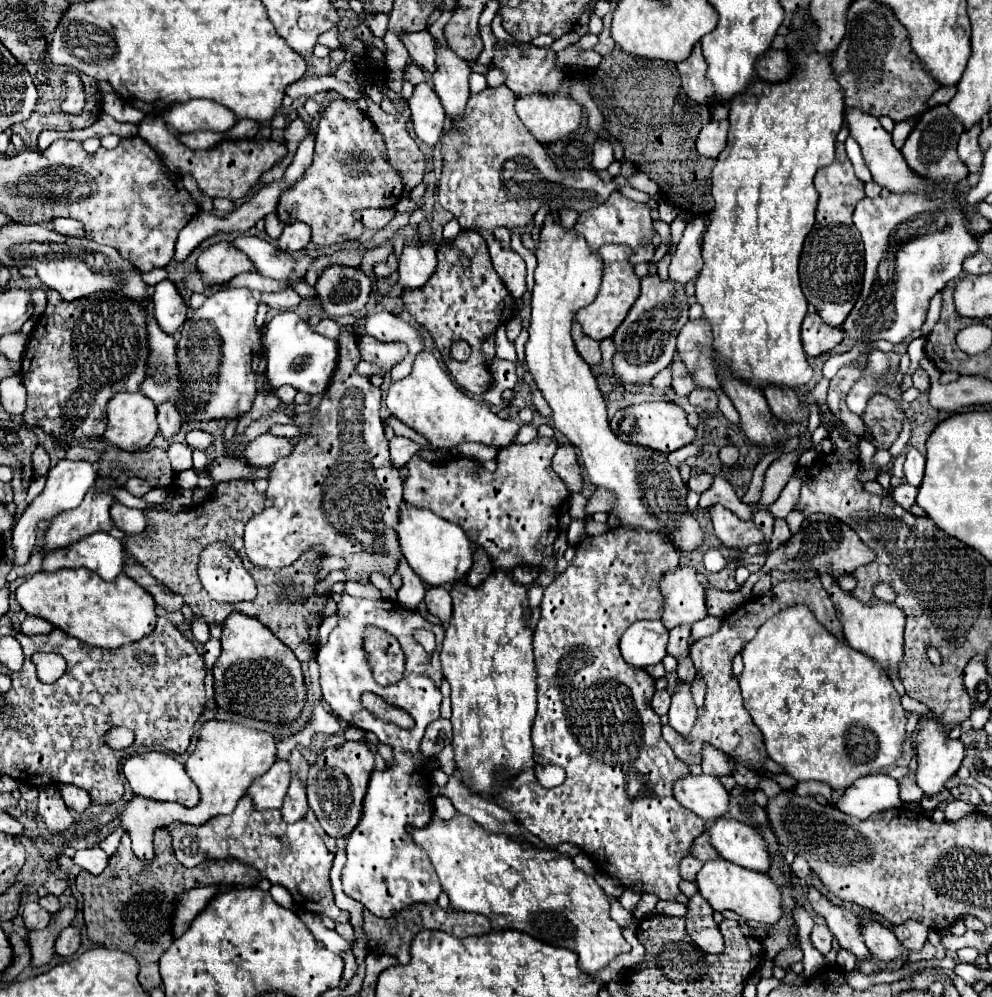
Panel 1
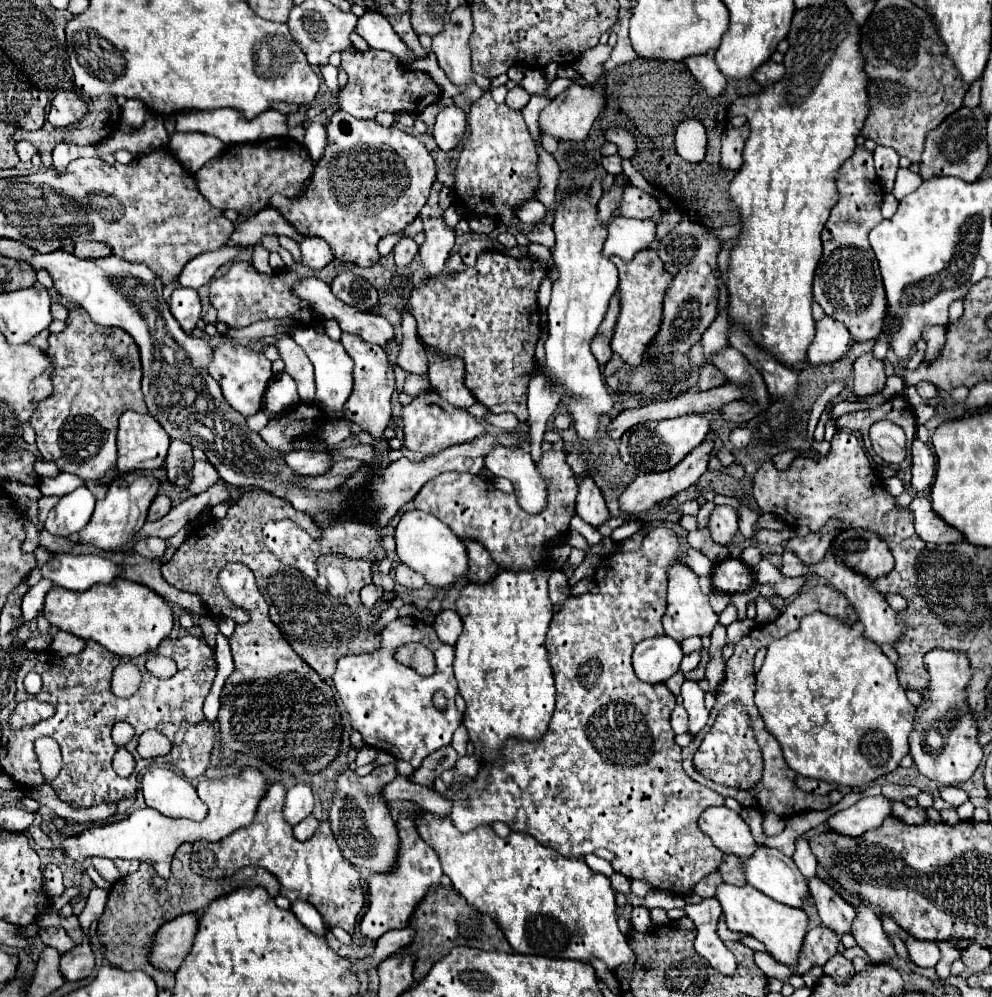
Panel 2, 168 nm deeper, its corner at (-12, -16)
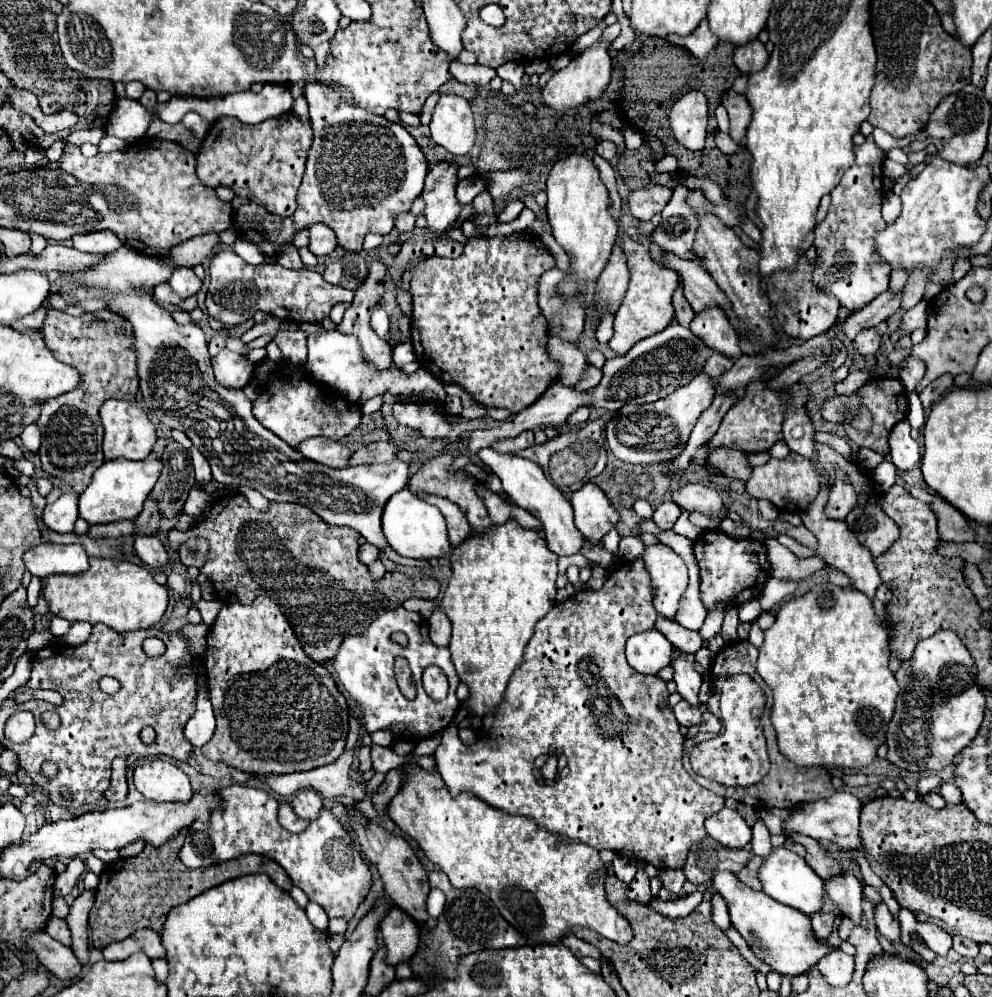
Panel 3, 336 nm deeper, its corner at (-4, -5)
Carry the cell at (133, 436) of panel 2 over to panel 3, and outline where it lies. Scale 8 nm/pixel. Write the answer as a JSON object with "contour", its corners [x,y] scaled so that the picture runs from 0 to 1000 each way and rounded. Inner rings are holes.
{"contour":[[[111,400],[105,408],[101,408],[101,418],[105,426],[105,458],[107,460],[131,460],[131,462],[143,462],[151,456],[155,444],[157,444],[157,428],[149,420],[147,412],[133,402],[123,400]]]}

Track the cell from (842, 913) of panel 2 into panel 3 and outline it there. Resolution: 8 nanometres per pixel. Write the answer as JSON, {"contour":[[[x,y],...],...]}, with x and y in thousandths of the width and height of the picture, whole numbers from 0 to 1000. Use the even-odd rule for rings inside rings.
{"contour":[[[802,838],[800,844],[808,846],[808,848],[813,850],[813,860],[810,860],[810,862],[813,862],[813,866],[823,874],[823,878],[827,878],[829,882],[835,882],[837,878],[849,874],[845,862],[837,860],[835,854],[833,854],[823,842],[815,842],[815,840],[810,840],[810,838]]]}

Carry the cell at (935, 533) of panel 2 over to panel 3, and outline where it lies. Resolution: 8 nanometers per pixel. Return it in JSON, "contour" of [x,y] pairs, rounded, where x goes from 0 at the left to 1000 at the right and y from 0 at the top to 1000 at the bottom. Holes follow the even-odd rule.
{"contour":[[[942,498],[942,505],[938,507],[938,511],[946,519],[946,537],[952,543],[984,543],[982,531],[964,509],[950,503],[948,498]]]}

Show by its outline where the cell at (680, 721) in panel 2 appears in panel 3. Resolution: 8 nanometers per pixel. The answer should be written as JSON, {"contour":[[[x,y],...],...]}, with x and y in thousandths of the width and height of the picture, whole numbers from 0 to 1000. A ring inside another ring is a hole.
{"contour":[[[690,701],[679,709],[679,717],[681,717],[683,725],[690,727],[690,729],[698,729],[698,727],[708,727],[710,725],[706,709],[704,707],[696,707]]]}

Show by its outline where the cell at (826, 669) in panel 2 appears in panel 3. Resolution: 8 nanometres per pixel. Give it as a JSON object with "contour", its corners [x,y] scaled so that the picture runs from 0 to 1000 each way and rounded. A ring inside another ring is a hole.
{"contour":[[[827,585],[815,595],[792,603],[780,621],[780,627],[770,633],[762,669],[780,697],[778,727],[784,737],[786,755],[806,769],[873,769],[883,759],[883,751],[893,743],[895,723],[901,717],[905,699],[905,685],[895,671],[897,637],[883,619],[879,603],[861,589]]]}

